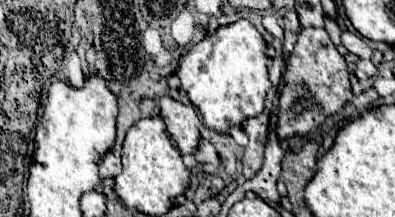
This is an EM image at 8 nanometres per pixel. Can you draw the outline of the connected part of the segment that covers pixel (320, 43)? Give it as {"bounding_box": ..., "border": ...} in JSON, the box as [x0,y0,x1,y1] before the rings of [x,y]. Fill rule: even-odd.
{"bounding_box":[277,27,353,141],"border":[[[313,27],[303,29],[299,33],[295,51],[283,71],[283,89],[279,91],[277,103],[277,137],[281,141],[291,137],[311,141],[315,129],[319,129],[327,117],[339,113],[351,99],[351,95],[353,93],[349,83],[347,61],[343,59],[343,55],[339,55],[327,31]],[[313,101],[317,105],[313,105]]]}

